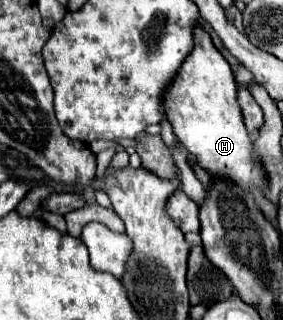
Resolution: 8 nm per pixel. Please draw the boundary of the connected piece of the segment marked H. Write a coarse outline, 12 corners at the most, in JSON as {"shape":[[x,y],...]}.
{"shape":[[203,27],[163,105],[213,175],[265,189],[237,83]]}

